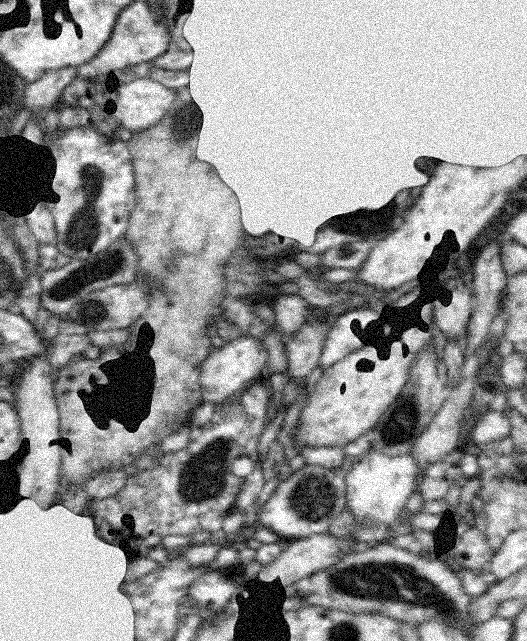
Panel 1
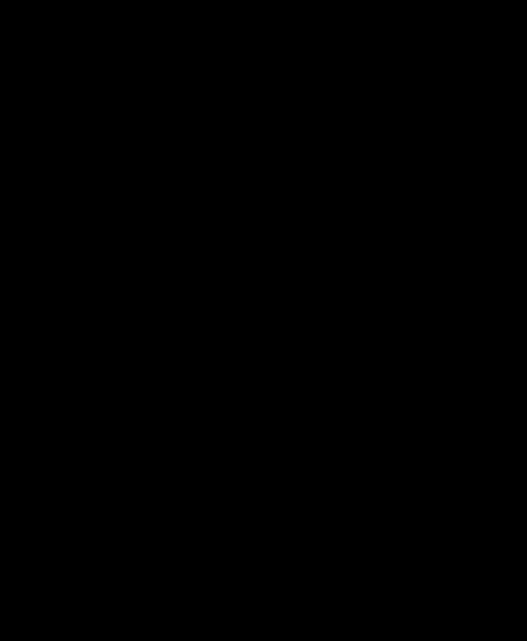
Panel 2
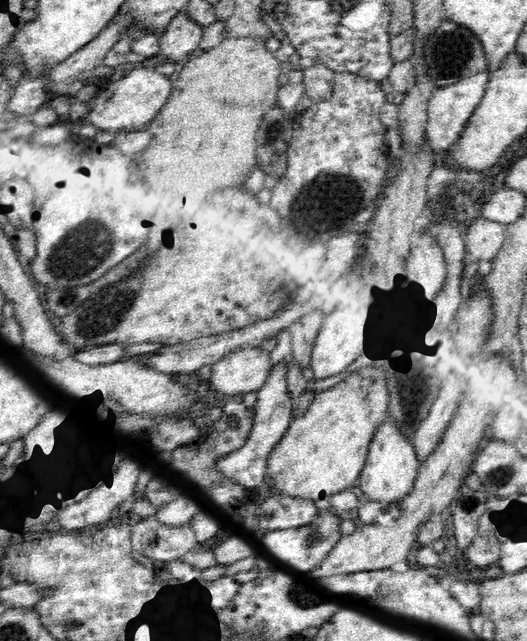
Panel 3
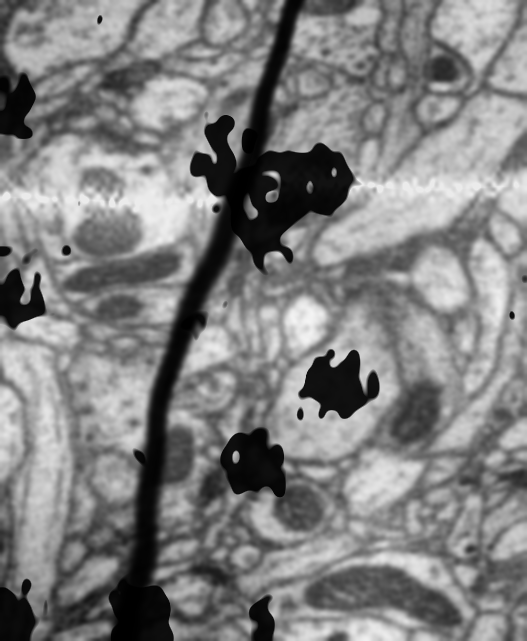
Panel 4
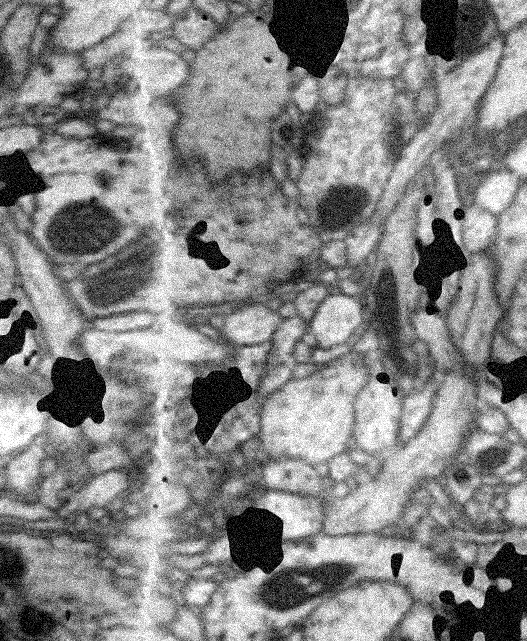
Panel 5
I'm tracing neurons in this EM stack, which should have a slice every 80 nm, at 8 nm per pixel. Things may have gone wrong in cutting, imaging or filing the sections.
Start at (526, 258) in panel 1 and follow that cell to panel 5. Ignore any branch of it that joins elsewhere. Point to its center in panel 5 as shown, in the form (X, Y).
(479, 230)

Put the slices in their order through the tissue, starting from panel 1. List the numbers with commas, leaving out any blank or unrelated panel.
1, 4, 3, 5

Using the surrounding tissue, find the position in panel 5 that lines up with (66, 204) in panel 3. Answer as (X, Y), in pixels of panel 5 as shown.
(65, 183)

